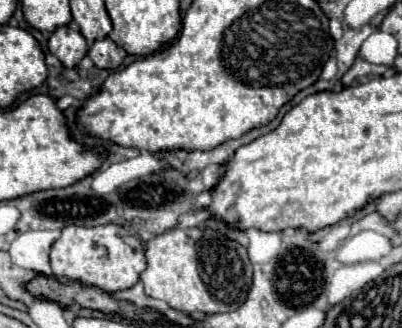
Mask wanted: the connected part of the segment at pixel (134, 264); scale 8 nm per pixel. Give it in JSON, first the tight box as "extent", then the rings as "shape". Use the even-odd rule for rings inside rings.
{"extent":[51,224,145,292],"shape":[[[105,224],[95,228],[65,226],[59,240],[51,246],[53,276],[65,276],[87,286],[97,286],[103,292],[117,292],[131,288],[145,270],[145,242],[119,224]]]}

